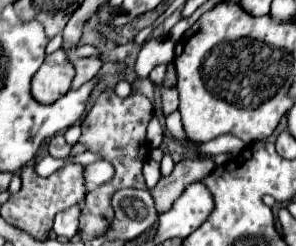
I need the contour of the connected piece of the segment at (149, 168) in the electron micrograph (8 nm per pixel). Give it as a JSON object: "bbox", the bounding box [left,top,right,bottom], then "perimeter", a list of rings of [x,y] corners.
{"bbox":[143,158,159,188],"perimeter":[[[149,158],[145,164],[143,164],[143,176],[147,180],[147,186],[153,188],[157,182],[159,182],[159,162],[155,162],[153,158]]]}

